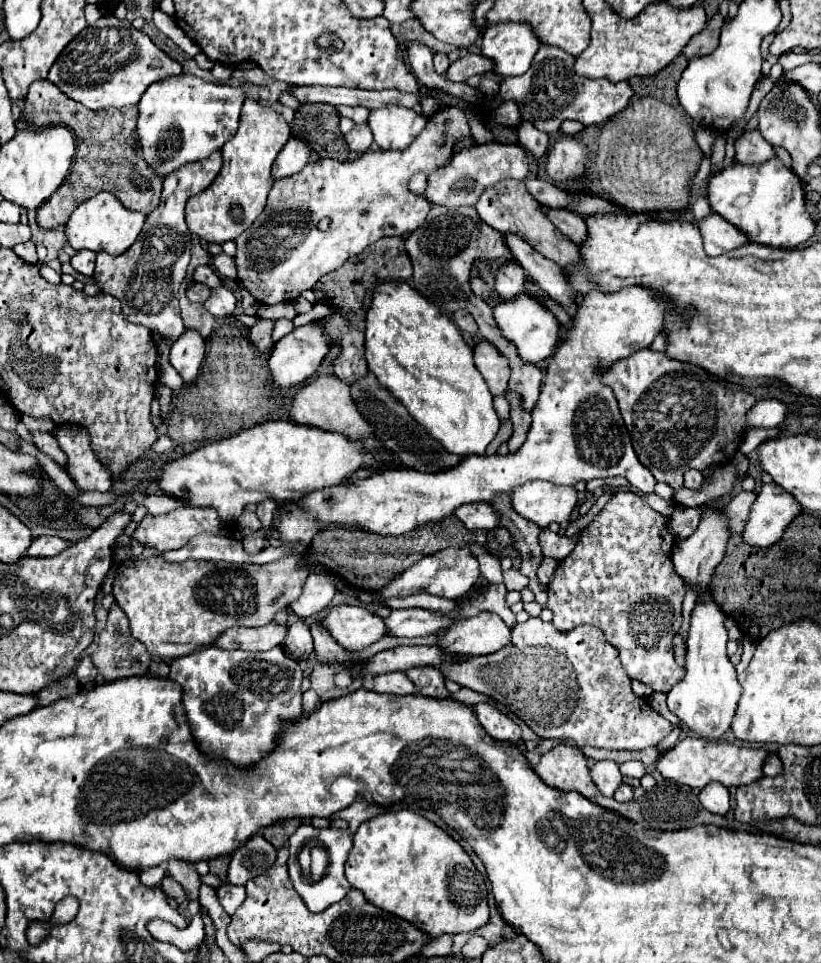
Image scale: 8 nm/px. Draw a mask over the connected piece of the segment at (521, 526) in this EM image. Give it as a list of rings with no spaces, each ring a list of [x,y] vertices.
[[[506,493],[494,495],[490,505],[498,513],[498,527],[508,529],[508,533],[510,533],[510,537],[514,541],[512,547],[522,557],[520,573],[526,575],[530,581],[538,579],[536,571],[538,571],[538,565],[542,561],[542,551],[540,551],[540,545],[538,545],[540,527],[530,523],[530,521],[526,521],[524,517],[518,517],[518,513],[512,513],[510,497]]]

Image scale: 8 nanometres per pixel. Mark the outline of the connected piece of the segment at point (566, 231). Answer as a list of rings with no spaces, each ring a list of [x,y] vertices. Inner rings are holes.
[[[550,209],[548,219],[562,235],[566,235],[576,245],[586,239],[586,223],[578,213],[572,213],[568,209]]]

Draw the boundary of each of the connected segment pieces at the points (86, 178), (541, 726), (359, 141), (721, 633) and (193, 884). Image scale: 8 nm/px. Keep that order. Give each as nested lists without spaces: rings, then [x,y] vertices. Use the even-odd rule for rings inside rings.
[[[40,79],[30,85],[22,105],[20,121],[24,121],[24,125],[30,129],[62,125],[68,127],[76,137],[76,161],[72,163],[72,171],[68,179],[38,209],[38,225],[42,229],[56,229],[60,225],[66,225],[70,213],[80,203],[102,191],[108,191],[114,197],[118,197],[118,201],[130,211],[140,211],[148,215],[158,207],[162,193],[162,179],[142,159],[138,159],[136,111],[138,111],[136,107],[90,111],[82,103],[76,103],[74,99],[66,97],[48,79]]]
[[[530,617],[522,625],[516,623],[516,627],[512,627],[510,643],[504,649],[490,655],[450,661],[450,657],[442,655],[438,647],[396,647],[374,655],[362,665],[354,665],[352,671],[356,671],[356,675],[380,675],[388,671],[408,671],[416,665],[438,667],[448,679],[460,683],[462,687],[496,699],[506,709],[510,709],[518,719],[522,719],[540,739],[572,737],[578,747],[592,745],[602,749],[642,751],[650,745],[658,745],[672,731],[670,721],[660,717],[648,705],[646,699],[632,693],[630,677],[620,665],[616,647],[610,645],[604,633],[594,625],[580,625],[572,631],[558,631],[552,623],[544,623],[540,617]]]
[[[366,123],[364,125],[354,125],[352,131],[346,133],[344,139],[346,139],[350,151],[356,151],[356,153],[364,153],[372,147],[372,131]]]
[[[714,597],[706,605],[696,605],[690,621],[688,633],[688,653],[686,653],[686,677],[674,685],[668,693],[668,709],[698,737],[702,739],[722,739],[732,725],[732,717],[742,695],[742,687],[736,679],[736,669],[726,655],[728,631],[724,627],[726,615],[714,603]]]
[[[170,859],[170,861],[168,861],[168,875],[174,877],[174,879],[184,887],[188,899],[198,899],[200,875],[196,873],[196,867],[194,867],[190,861]]]

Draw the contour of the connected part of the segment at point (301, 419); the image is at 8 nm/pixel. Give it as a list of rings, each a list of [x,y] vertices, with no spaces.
[[[322,375],[320,379],[310,381],[306,387],[302,387],[296,393],[296,397],[292,399],[292,421],[298,423],[298,425],[318,427],[322,431],[342,433],[350,441],[362,441],[364,449],[366,451],[370,449],[372,453],[380,449],[380,441],[376,441],[378,437],[374,435],[374,429],[370,427],[370,423],[356,409],[356,403],[350,395],[350,387],[334,375]]]

